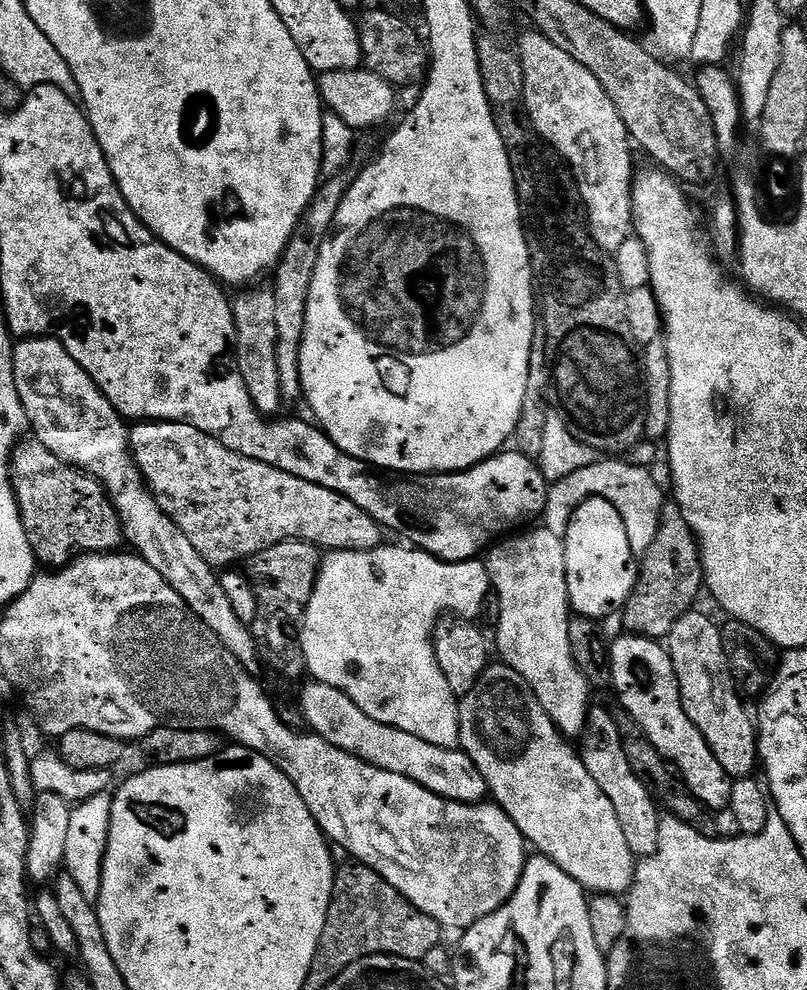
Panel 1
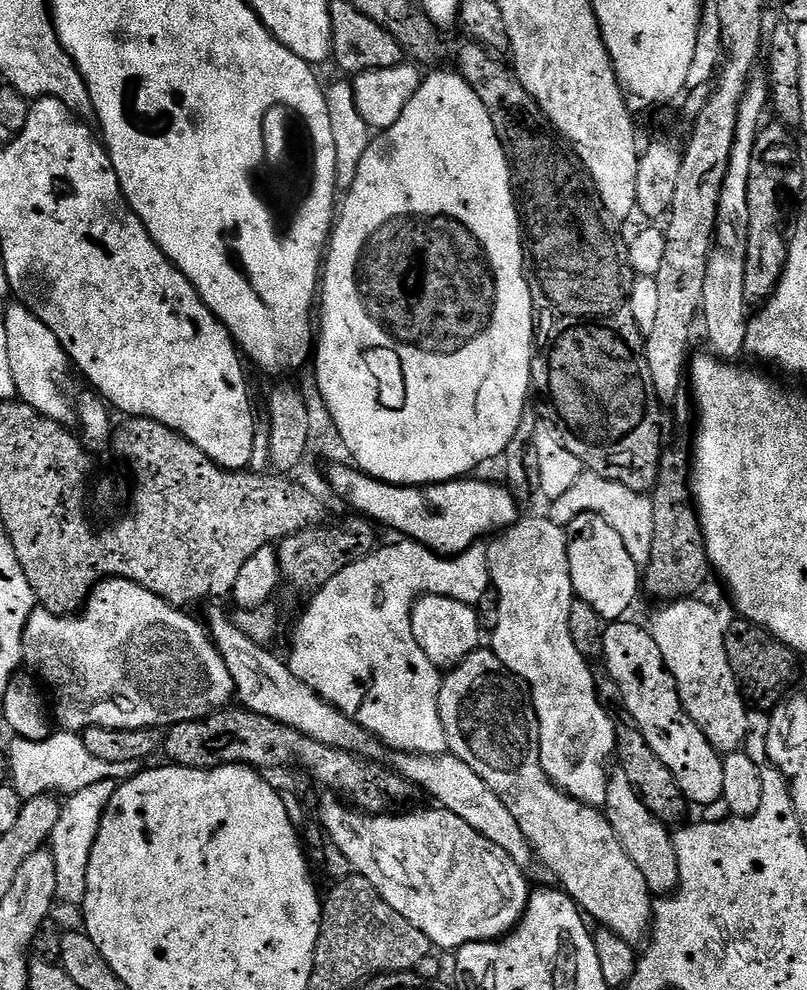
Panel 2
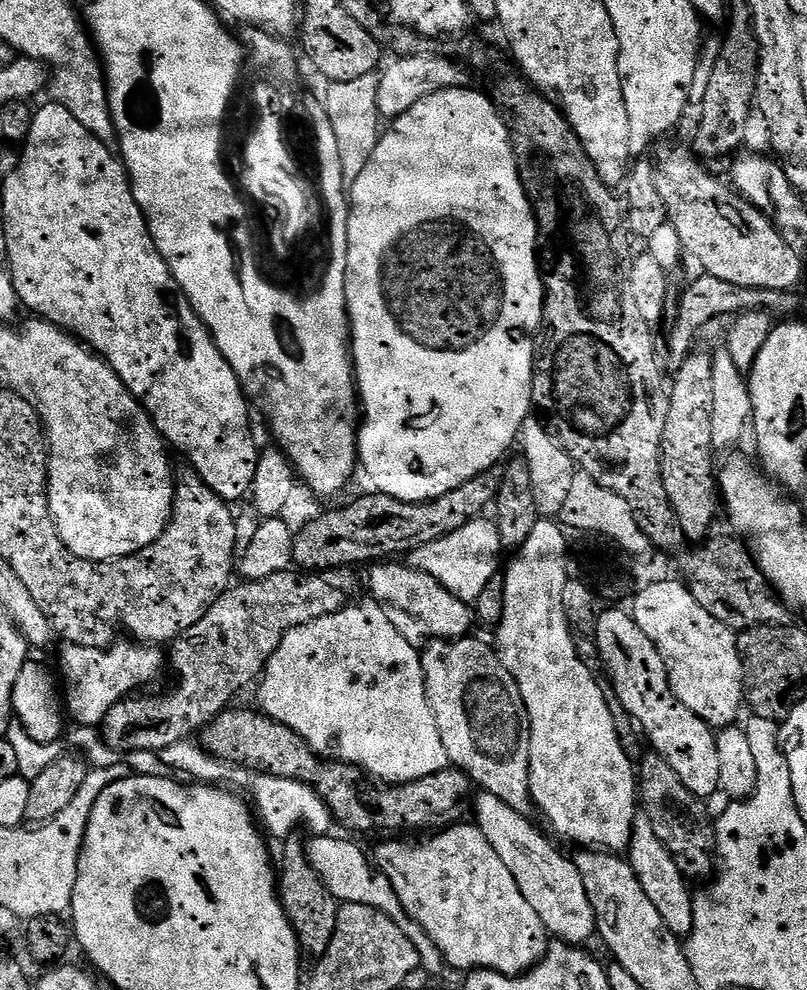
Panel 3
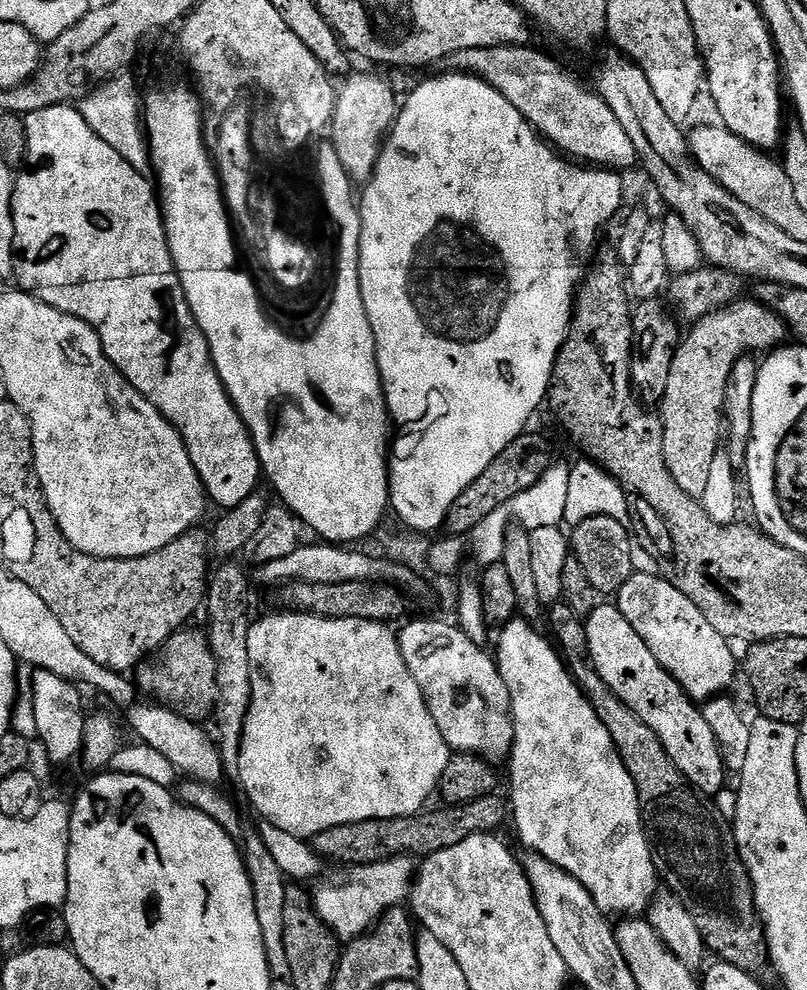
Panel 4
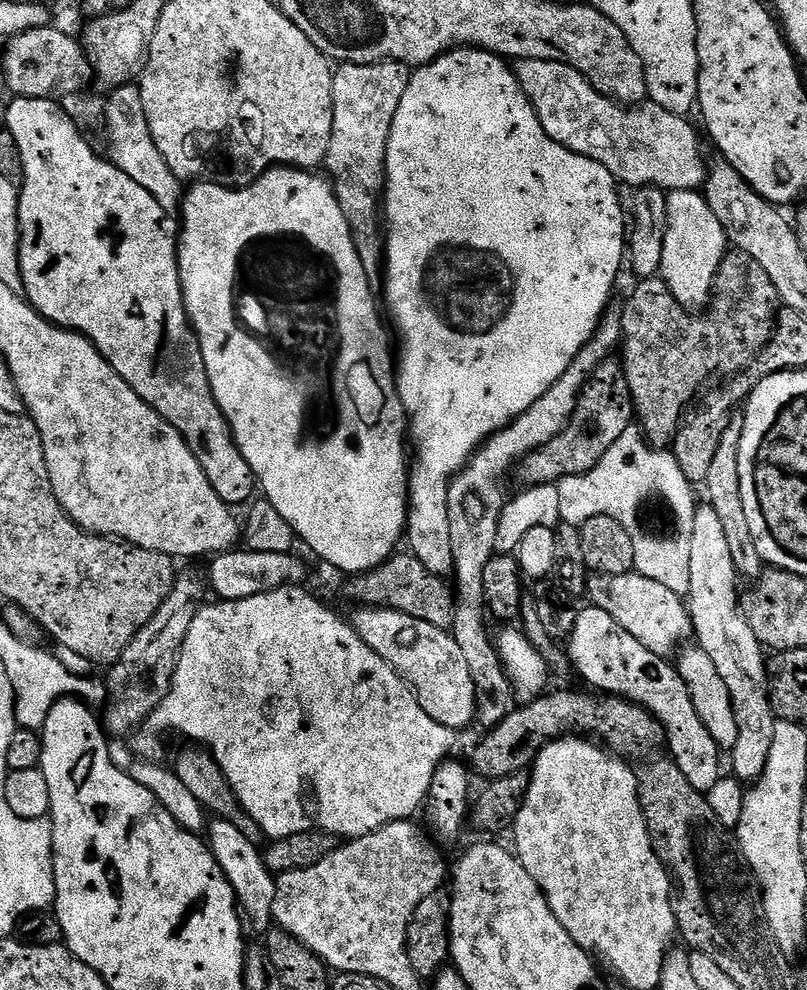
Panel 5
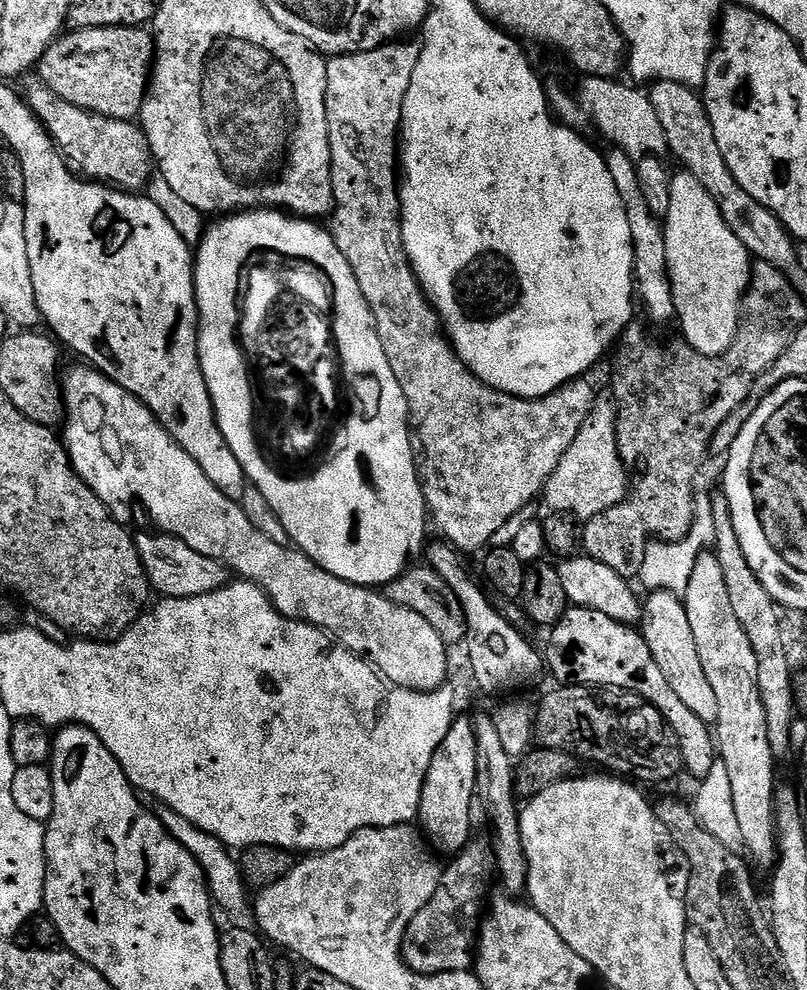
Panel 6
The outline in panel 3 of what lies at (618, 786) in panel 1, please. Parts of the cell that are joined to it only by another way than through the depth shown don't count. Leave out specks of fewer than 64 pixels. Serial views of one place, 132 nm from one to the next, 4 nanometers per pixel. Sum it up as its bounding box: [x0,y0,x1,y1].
[626,814,694,938]

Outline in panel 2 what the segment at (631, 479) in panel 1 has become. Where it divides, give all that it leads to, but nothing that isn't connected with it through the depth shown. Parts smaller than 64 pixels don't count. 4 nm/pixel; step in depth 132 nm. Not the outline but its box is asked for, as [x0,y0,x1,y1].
[547,471,654,566]

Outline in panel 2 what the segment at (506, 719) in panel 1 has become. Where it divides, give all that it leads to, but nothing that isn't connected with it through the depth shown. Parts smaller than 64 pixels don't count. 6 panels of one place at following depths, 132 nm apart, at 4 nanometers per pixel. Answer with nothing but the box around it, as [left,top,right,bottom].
[438,650,652,945]

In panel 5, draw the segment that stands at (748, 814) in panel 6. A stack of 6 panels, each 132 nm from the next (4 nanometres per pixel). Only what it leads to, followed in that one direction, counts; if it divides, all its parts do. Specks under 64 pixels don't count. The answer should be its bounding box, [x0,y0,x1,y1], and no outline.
[686,502,778,782]

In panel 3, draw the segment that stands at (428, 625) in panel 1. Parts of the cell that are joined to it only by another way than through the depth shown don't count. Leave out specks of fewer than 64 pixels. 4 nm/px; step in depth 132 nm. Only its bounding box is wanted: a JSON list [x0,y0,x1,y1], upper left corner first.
[259,518,502,786]

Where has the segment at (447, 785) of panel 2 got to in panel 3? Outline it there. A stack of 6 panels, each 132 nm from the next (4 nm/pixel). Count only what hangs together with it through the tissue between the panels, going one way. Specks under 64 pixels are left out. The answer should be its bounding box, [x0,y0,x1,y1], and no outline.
[474,791,597,946]

